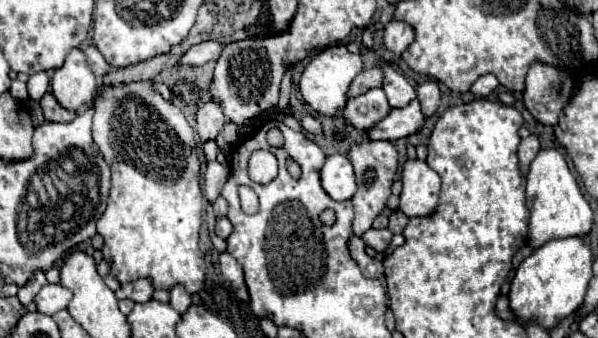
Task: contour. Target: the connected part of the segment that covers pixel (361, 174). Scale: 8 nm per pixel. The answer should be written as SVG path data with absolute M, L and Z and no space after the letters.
M359 142L353 144L347 152L347 158L351 160L353 168L355 168L355 178L357 178L357 192L351 198L353 200L353 208L355 208L355 220L353 220L353 232L355 236L363 236L373 220L381 214L381 210L385 208L387 198L391 196L391 184L397 172L397 150L391 142Z

